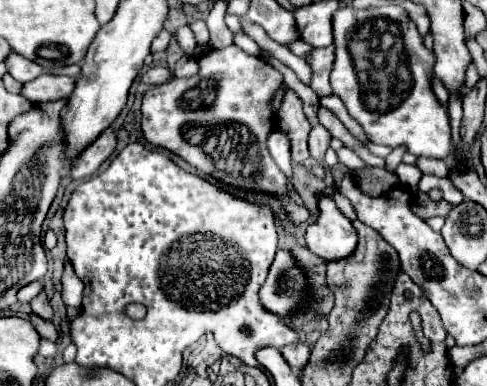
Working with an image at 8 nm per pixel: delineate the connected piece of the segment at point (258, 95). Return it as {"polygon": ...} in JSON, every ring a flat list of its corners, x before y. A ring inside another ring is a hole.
{"polygon":[[237,46,211,50,207,56,199,58,197,76,173,76,169,82,151,86,145,92,141,130,145,130,143,136,149,144,181,156,203,174,213,176,227,186,277,196,289,222,297,226,309,218,309,212,289,198,289,180,277,164,271,162,271,154,267,150,267,136,271,132,269,106,271,96,279,90,279,78,281,72,277,72,269,62,251,56],[211,82,215,90,211,90]]}

